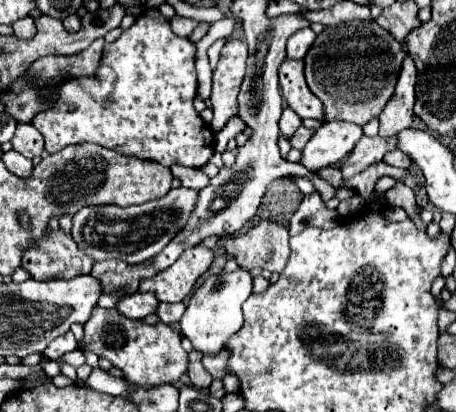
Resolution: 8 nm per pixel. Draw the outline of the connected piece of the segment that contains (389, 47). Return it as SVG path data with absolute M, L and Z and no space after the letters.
M374 19L324 27L304 57L306 83L322 101L328 121L352 121L356 125L366 125L382 113L384 105L392 97L404 55L402 43Z

